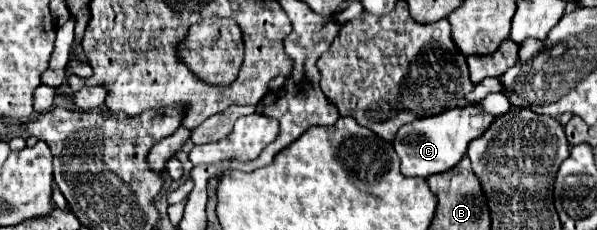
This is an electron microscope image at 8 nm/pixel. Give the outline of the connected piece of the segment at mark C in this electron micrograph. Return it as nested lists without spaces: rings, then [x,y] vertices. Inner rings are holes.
[[[466,106],[466,108],[454,108],[450,112],[428,116],[402,126],[402,130],[398,130],[398,136],[394,140],[394,148],[400,158],[402,176],[428,178],[432,174],[454,168],[460,162],[460,158],[466,154],[470,140],[482,136],[482,132],[492,122],[494,122],[494,116],[482,112],[478,106]]]

